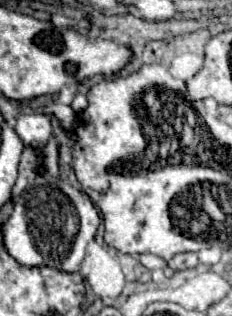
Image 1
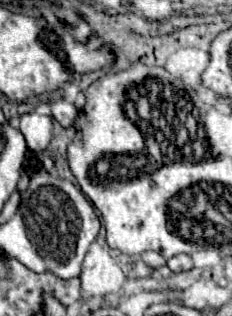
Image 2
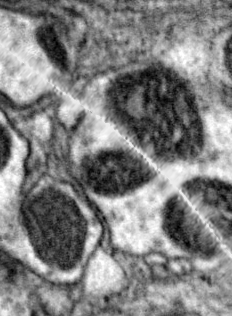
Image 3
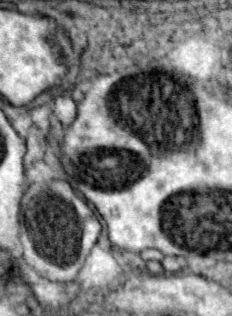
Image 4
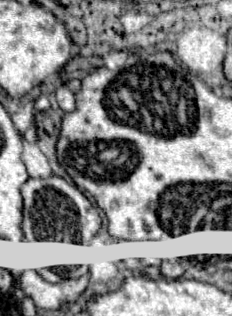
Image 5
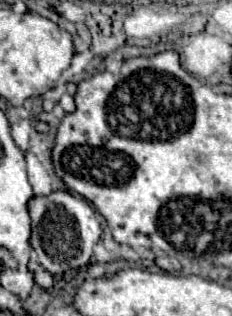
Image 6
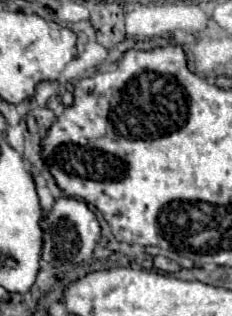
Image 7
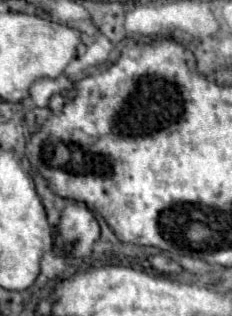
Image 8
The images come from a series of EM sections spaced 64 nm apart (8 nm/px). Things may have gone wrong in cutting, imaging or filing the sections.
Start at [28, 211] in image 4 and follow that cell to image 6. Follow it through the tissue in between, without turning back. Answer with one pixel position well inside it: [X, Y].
[64, 229]

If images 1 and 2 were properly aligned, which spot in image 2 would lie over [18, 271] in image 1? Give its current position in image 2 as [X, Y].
[18, 271]

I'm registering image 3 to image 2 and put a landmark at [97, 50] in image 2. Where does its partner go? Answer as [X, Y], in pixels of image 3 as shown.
[94, 47]

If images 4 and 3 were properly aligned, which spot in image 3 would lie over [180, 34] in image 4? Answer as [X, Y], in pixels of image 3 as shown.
[177, 31]

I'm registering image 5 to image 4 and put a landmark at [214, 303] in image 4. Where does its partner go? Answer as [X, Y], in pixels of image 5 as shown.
[215, 309]

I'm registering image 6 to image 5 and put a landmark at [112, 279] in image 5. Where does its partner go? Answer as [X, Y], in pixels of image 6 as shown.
[111, 272]

